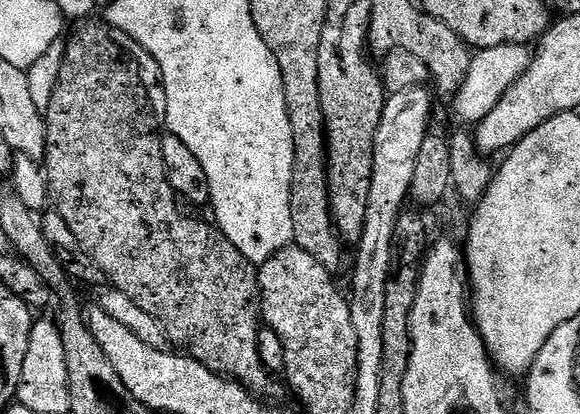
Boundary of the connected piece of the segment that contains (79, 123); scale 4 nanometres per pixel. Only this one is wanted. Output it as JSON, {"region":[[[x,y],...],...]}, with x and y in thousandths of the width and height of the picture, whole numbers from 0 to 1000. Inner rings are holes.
{"region":[[[174,43],[153,48],[141,68],[129,70],[126,89],[110,99],[110,111],[112,138],[105,145],[105,167],[88,237],[88,256],[74,275],[81,304],[81,353],[78,355],[74,403],[78,430],[84,437],[84,478],[90,500],[112,529],[116,546],[122,546],[129,575],[136,575],[136,594],[143,594],[143,604],[150,604],[150,614],[157,614],[157,623],[164,623],[164,643],[171,643],[171,652],[178,652],[183,679],[212,710],[219,710],[219,720],[226,720],[226,729],[233,729],[233,739],[240,739],[240,749],[253,749],[253,758],[276,773],[278,785],[284,790],[284,807],[293,833],[307,831],[307,836],[298,836],[310,843],[317,857],[331,860],[350,884],[357,884],[357,894],[376,899],[379,908],[391,908],[395,915],[409,920],[410,928],[417,928],[445,959],[481,954],[486,930],[483,925],[478,930],[471,920],[476,915],[457,891],[447,865],[443,802],[453,790],[453,766],[450,761],[450,679],[445,640],[419,623],[419,614],[412,614],[412,604],[405,604],[405,594],[398,594],[398,585],[383,565],[379,551],[366,539],[360,543],[352,541],[347,531],[331,531],[329,524],[317,522],[305,505],[309,476],[300,464],[298,452],[291,447],[291,432],[284,418],[281,362],[278,360],[279,319],[284,309],[284,278],[288,275],[288,227],[284,225],[281,179],[274,169],[274,150],[267,150],[267,140],[260,140],[260,130],[247,111],[240,111],[240,101],[233,101],[233,92],[226,92],[217,77],[191,63]]]}

